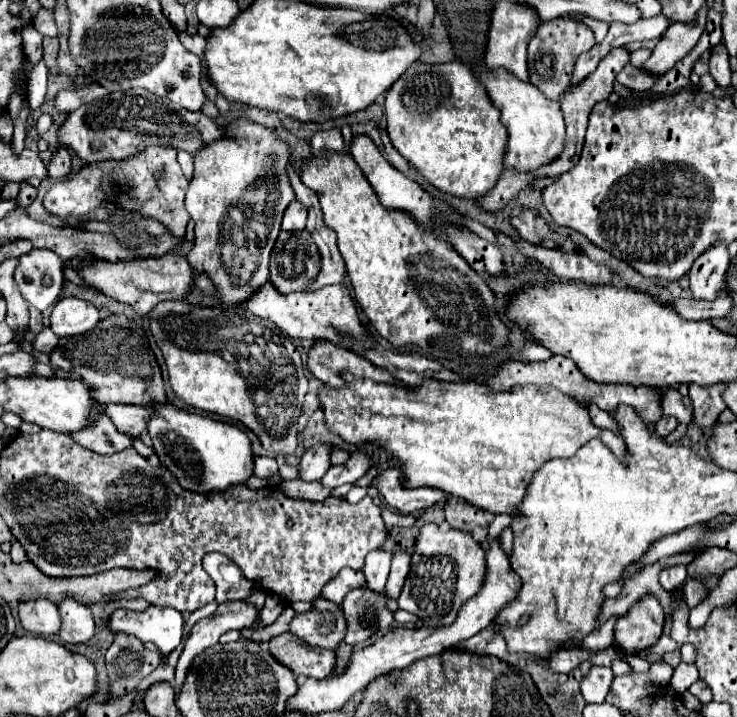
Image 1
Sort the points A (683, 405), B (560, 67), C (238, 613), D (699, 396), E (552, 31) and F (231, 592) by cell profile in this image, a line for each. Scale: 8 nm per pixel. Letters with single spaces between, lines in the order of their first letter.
A
B E
C
D
F

